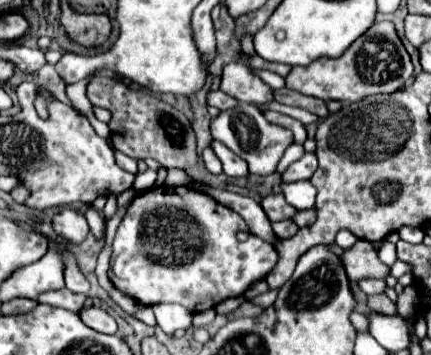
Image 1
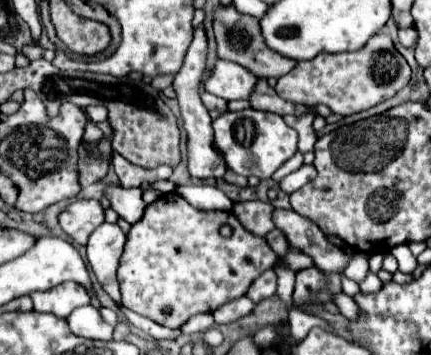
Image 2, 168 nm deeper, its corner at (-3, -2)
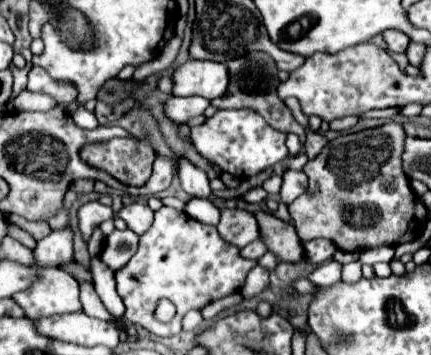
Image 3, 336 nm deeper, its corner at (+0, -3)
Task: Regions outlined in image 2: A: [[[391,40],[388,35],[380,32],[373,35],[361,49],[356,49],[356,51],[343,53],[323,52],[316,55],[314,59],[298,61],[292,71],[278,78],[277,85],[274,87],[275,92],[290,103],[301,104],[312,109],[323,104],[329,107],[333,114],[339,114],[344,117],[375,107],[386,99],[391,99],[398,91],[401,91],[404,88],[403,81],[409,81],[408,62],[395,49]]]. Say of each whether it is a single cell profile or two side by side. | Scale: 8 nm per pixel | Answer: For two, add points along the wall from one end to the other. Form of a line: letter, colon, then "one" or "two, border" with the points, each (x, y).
A: one

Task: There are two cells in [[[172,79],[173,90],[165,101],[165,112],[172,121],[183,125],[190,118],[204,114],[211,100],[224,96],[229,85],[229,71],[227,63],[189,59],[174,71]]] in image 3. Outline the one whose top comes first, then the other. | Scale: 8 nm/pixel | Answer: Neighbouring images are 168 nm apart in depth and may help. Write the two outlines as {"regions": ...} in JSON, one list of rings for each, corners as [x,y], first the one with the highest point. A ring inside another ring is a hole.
{"regions":[[[[189,59],[180,65],[173,73],[173,97],[203,96],[207,100],[214,100],[224,96],[229,85],[229,71],[227,63],[208,60]]],[[[203,96],[173,97],[165,101],[165,112],[167,117],[181,125],[185,124],[195,116],[201,116],[211,105],[211,100]]]]}

